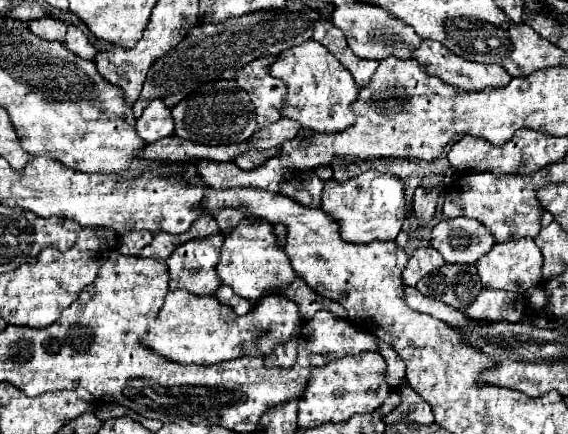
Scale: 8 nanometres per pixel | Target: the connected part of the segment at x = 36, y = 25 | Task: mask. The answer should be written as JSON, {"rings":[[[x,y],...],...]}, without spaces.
{"rings":[[[40,18],[40,20],[32,20],[28,24],[30,32],[36,34],[38,38],[46,38],[46,40],[56,40],[56,42],[64,42],[66,36],[66,24],[62,20],[56,18]]]}

